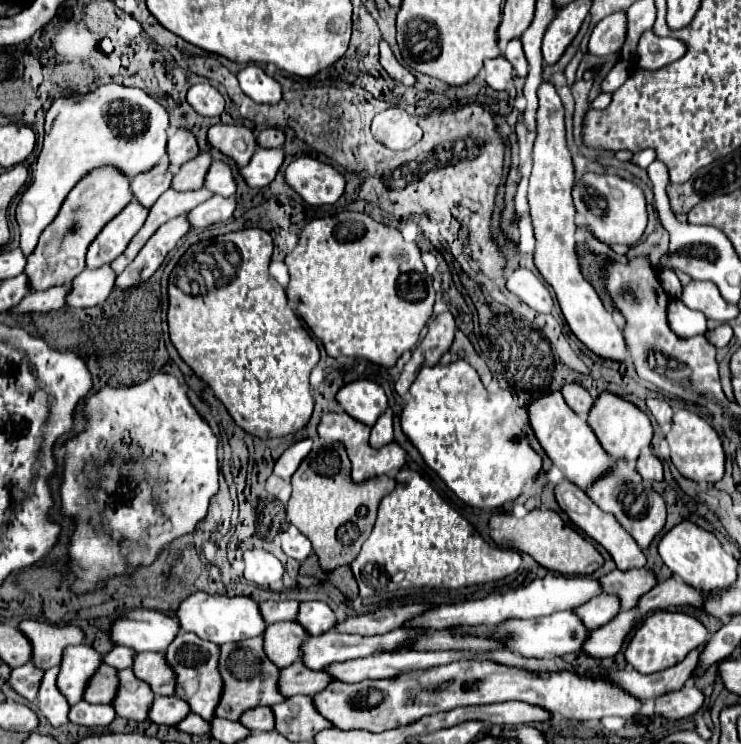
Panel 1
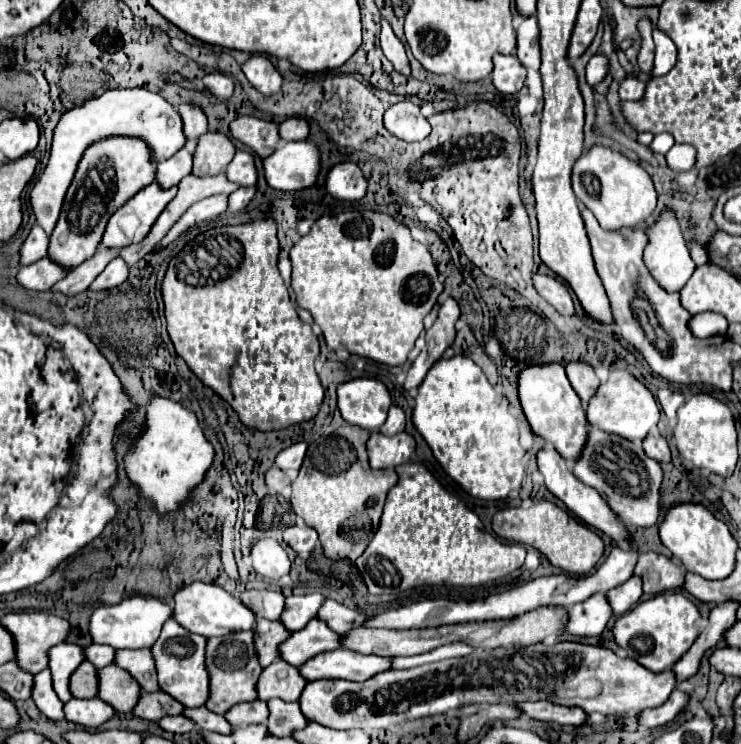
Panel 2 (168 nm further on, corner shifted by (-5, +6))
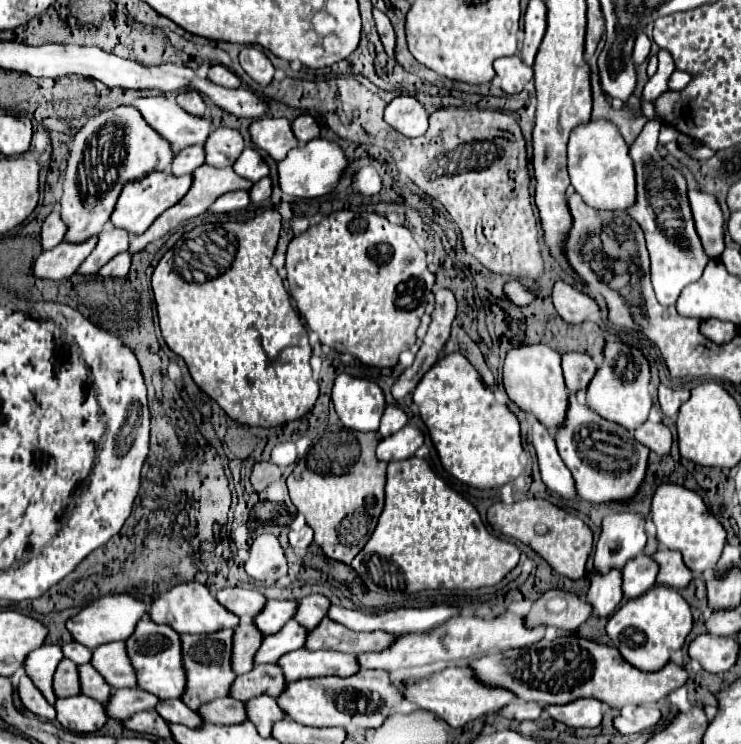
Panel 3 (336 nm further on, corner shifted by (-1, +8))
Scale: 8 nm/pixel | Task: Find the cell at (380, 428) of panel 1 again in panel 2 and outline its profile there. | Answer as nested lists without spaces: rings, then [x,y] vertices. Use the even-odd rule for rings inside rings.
[[[391,406],[389,408],[389,416],[387,416],[385,424],[379,428],[379,432],[385,434],[385,436],[395,436],[395,434],[403,432],[403,428],[405,428],[405,414],[403,414],[403,410],[399,406]]]

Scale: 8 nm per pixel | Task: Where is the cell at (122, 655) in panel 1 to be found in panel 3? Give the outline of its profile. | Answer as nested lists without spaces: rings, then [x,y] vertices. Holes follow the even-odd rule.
[[[67,642],[61,646],[61,650],[63,650],[63,656],[75,664],[87,664],[89,662],[89,648],[85,648],[77,642]]]

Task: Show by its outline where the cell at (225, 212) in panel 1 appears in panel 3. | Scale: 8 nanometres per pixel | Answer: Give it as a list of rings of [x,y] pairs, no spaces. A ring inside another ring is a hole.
[[[263,178],[263,180],[259,180],[253,188],[251,188],[251,198],[253,198],[253,204],[259,204],[259,202],[263,202],[263,200],[267,200],[269,196],[271,196],[271,192],[273,192],[273,180],[271,178]]]

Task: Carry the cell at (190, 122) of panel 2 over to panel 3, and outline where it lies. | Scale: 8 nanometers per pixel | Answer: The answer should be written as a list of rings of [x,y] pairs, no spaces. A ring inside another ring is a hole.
[[[197,90],[179,92],[177,104],[183,110],[189,110],[189,114],[197,114],[197,116],[203,116],[205,114],[205,102],[203,102],[203,98],[201,98],[201,94]]]

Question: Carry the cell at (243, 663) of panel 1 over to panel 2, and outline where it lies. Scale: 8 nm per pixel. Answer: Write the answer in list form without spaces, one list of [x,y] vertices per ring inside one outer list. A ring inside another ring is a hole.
[[[233,632],[221,638],[207,640],[207,668],[211,678],[211,694],[207,700],[207,708],[221,714],[229,712],[231,706],[239,702],[253,702],[257,700],[257,680],[263,670],[255,652],[255,634],[249,632]]]

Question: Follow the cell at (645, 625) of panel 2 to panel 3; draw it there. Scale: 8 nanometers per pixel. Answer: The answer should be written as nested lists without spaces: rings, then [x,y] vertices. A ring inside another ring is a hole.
[[[655,584],[643,596],[623,602],[621,608],[607,620],[605,630],[611,644],[631,666],[655,672],[669,662],[669,652],[679,650],[691,632],[691,608],[677,590]]]

